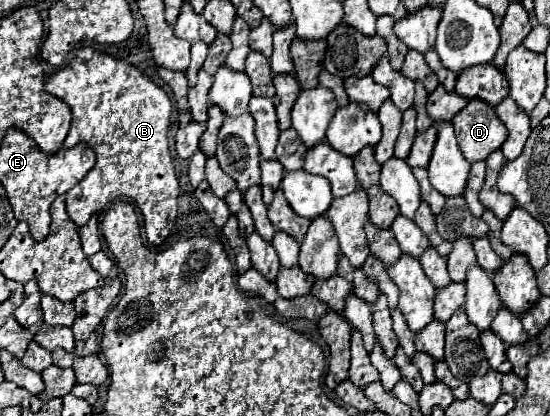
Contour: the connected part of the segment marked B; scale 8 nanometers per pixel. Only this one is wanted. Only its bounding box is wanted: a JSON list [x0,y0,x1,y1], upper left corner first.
[45,47,179,245]

